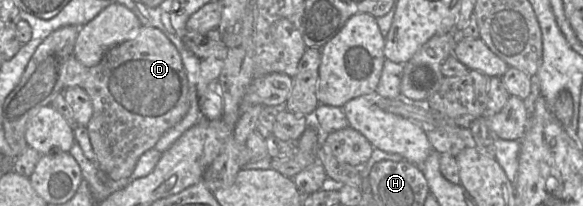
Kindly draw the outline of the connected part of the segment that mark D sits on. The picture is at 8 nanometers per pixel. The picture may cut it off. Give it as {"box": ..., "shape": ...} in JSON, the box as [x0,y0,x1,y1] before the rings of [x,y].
{"box":[64,27,189,180],"shape":[[[141,27],[139,33],[134,38],[127,40],[121,44],[118,44],[111,49],[109,49],[106,54],[103,56],[102,60],[93,67],[87,67],[78,61],[75,57],[71,57],[64,69],[64,89],[71,87],[80,87],[84,89],[87,94],[90,96],[93,113],[90,118],[90,121],[87,124],[87,132],[92,145],[93,151],[96,155],[96,165],[101,173],[106,175],[108,178],[113,180],[121,180],[130,178],[132,175],[135,165],[139,157],[146,152],[154,148],[161,136],[178,124],[186,115],[189,110],[189,82],[187,78],[186,71],[184,69],[181,55],[175,45],[165,36],[165,34],[154,28],[154,27]]]}

